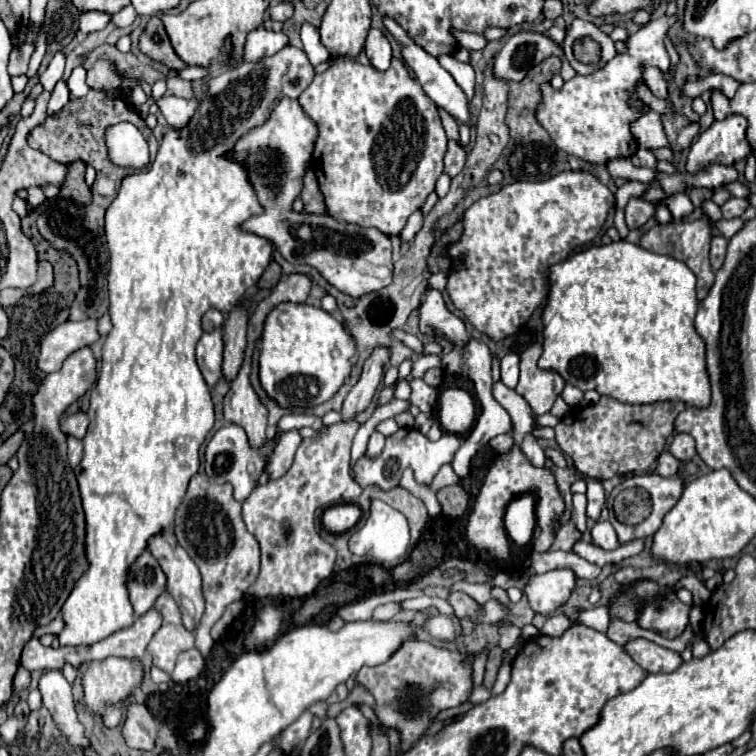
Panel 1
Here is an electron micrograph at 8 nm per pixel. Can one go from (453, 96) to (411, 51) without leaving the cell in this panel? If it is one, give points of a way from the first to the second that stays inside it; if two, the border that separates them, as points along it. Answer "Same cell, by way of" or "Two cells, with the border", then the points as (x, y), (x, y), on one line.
Same cell, by way of (450, 92)

